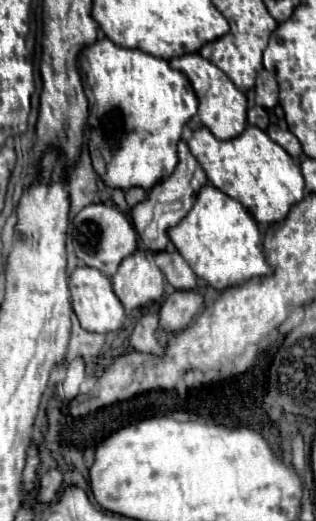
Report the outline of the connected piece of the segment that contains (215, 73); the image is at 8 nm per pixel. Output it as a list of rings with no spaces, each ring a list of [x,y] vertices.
[[[194,53],[194,55],[184,55],[178,59],[170,59],[170,67],[182,71],[196,97],[198,97],[198,113],[194,117],[194,121],[202,127],[208,127],[216,139],[234,139],[236,135],[240,135],[240,131],[244,131],[246,127],[246,97],[240,89],[234,87],[234,83],[208,59],[204,59],[202,55]]]

